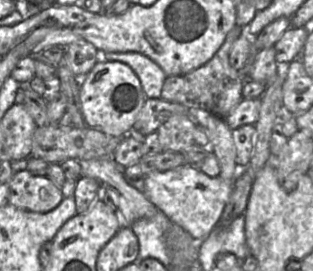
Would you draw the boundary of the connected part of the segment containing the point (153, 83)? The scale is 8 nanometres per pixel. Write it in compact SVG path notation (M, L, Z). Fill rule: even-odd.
M106 52L104 60L127 64L138 77L146 98L160 98L163 83L167 77L161 67L149 57L137 52Z

